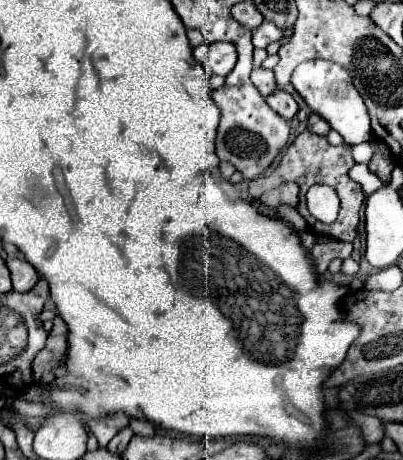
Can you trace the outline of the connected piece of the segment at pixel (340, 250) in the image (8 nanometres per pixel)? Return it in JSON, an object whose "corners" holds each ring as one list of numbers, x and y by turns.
{"corners":[[315,244,311,250,311,256,315,258,317,264,317,272,325,274,327,266,333,258,349,258,351,256,353,246,351,244]]}

